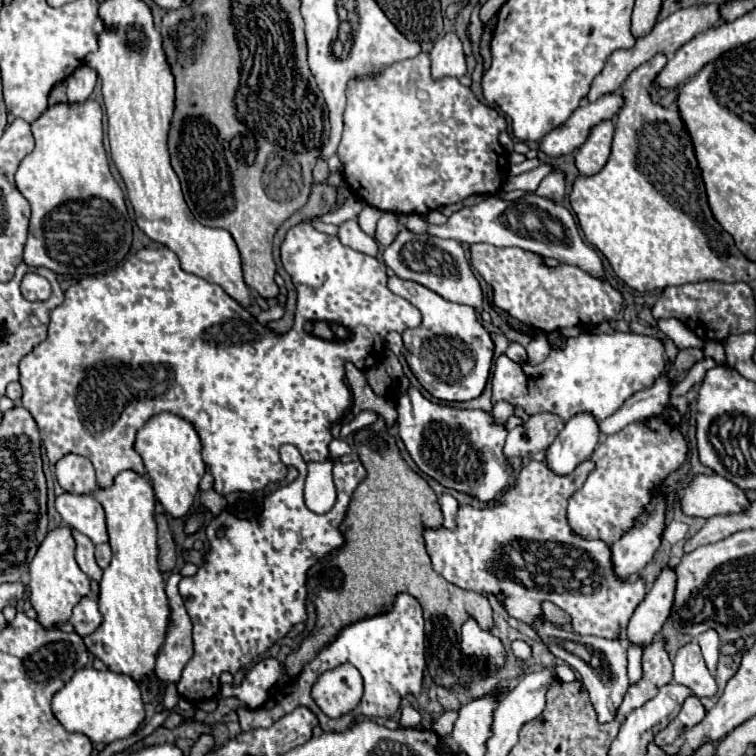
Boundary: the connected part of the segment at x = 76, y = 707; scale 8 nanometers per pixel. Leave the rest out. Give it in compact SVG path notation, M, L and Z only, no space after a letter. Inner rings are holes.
M84 667L74 673L74 677L54 695L52 711L56 719L70 733L82 733L92 743L114 743L118 739L132 737L140 723L144 721L144 703L140 685L126 675L112 671L96 671L92 667Z

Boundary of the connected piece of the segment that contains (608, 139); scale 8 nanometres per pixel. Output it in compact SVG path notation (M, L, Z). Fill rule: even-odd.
M612 121L598 123L592 131L586 143L576 153L576 167L582 175L596 175L610 157L610 145L612 145L614 125Z

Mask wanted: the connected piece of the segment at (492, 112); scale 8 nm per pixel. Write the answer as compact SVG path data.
M420 53L412 59L394 63L392 67L388 67L380 77L376 79L356 79L350 81L348 85L348 105L344 111L344 133L342 133L342 141L338 147L338 155L342 159L344 165L344 177L350 185L350 191L354 195L358 195L360 199L364 199L368 205L382 209L382 211L390 211L390 213L416 213L416 215L428 215L434 209L440 209L442 205L450 205L450 203L458 203L464 201L470 195L498 195L502 189L502 181L508 175L508 153L504 151L504 147L500 145L498 137L502 131L506 131L506 119L492 107L480 103L474 93L470 91L470 87L460 85L458 79L454 77L442 77L440 81L436 81L430 75L430 57L426 53Z

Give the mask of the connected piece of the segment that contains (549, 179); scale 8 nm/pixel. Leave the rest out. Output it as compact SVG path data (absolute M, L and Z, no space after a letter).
M552 171L550 175L542 179L540 187L536 189L538 195L550 197L554 201L562 201L564 191L566 191L566 173L564 171Z

